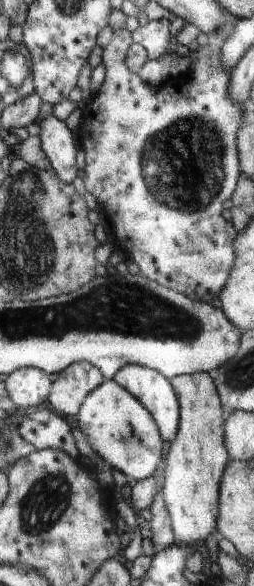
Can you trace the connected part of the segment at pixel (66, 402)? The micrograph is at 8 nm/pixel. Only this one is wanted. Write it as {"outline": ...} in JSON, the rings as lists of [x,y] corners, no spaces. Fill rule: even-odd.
{"outline":[[[75,362],[59,373],[51,390],[49,407],[62,417],[74,419],[81,412],[83,401],[105,380],[97,366],[90,362]]]}

